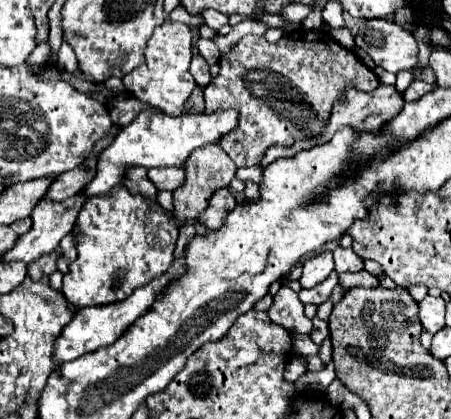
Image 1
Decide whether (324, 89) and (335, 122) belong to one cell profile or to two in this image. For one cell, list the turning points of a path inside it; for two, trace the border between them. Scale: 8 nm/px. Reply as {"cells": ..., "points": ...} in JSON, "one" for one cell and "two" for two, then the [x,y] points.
{"cells":"two","points":[[300,140],[303,140],[303,138],[314,138],[323,132],[335,102],[339,100],[340,95],[346,89],[356,88],[367,93]]}

